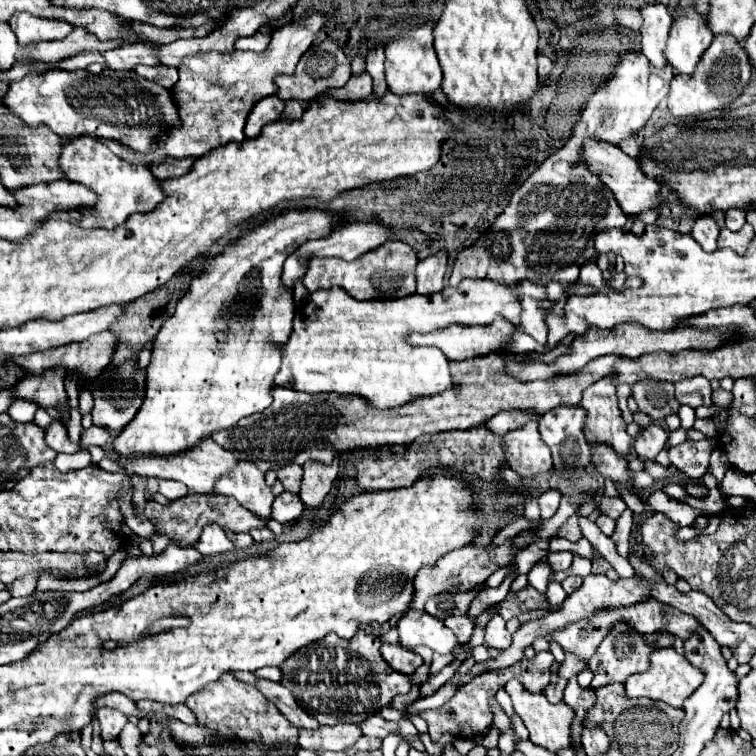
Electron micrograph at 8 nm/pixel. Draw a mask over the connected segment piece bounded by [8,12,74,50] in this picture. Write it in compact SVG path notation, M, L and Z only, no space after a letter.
M18 12L8 24L18 36L20 46L28 50L32 50L34 44L40 40L62 40L74 28L64 20L40 20L36 16L28 16L28 12Z

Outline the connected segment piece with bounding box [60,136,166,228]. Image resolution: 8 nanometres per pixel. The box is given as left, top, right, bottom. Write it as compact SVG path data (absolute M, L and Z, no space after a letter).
M82 136L72 140L62 148L60 154L60 170L64 172L64 178L70 182L84 184L92 192L96 192L96 208L88 208L80 212L80 224L84 228L114 228L116 224L122 224L130 214L134 212L152 212L156 204L164 200L164 190L160 188L160 180L152 176L148 166L142 164L128 164L116 154L108 150L108 146L92 136Z

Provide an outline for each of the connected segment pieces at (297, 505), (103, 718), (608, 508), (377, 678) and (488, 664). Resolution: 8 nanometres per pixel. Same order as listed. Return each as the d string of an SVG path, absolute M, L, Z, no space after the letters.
M284 490L278 498L274 498L272 518L278 520L280 524L288 524L294 522L302 514L302 510L304 510L304 502L300 500L300 496Z
M102 707L96 710L96 718L102 726L102 740L114 740L120 730L126 726L128 718L126 714L122 714L120 710L114 710L114 708Z
M602 498L600 512L604 512L606 516L610 516L612 520L618 520L624 510L626 510L624 500L620 500L620 498Z
M358 632L352 640L342 640L336 634L328 634L324 640L294 652L282 666L280 684L294 684L296 702L312 714L322 726L334 726L340 722L360 724L368 716L378 714L384 704L390 704L396 694L410 692L410 678L394 672L380 656L378 638L366 632Z
M590 574L590 576L584 578L584 584L582 584L574 594L570 594L570 596L564 600L564 604L562 604L562 608L560 608L558 612L550 612L548 616L544 616L544 618L540 618L540 620L524 622L524 624L512 634L512 644L510 644L510 648L506 648L504 652L500 652L498 658L488 658L486 662L474 664L456 684L466 684L472 676L478 676L480 672L488 672L488 670L512 666L516 660L522 660L524 648L530 646L536 636L546 636L546 634L550 634L550 632L554 632L554 630L558 630L558 628L562 628L562 626L566 626L566 624L570 624L570 622L576 622L576 620L580 620L580 618L590 618L590 616L592 616L596 610L600 610L600 608L626 608L626 606L644 602L644 600L648 600L648 598L650 598L650 586L648 586L648 582L646 582L642 576L638 576L638 574L632 576L632 578L620 578L620 580L616 580L616 582L608 580L606 576L594 576L594 574Z

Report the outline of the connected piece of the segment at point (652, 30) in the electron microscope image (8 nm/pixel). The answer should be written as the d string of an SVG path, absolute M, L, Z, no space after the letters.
M644 4L640 8L642 14L642 52L644 56L654 64L654 66L666 66L666 56L664 56L664 46L668 40L668 30L670 30L670 14L664 4Z

